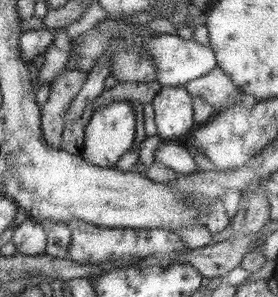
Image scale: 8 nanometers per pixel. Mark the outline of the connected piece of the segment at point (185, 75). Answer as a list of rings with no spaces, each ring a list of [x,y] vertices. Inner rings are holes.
[[[159,34],[141,47],[141,53],[155,60],[156,80],[162,87],[184,86],[217,67],[213,49],[209,45],[200,45],[193,38],[184,40],[178,34]]]

